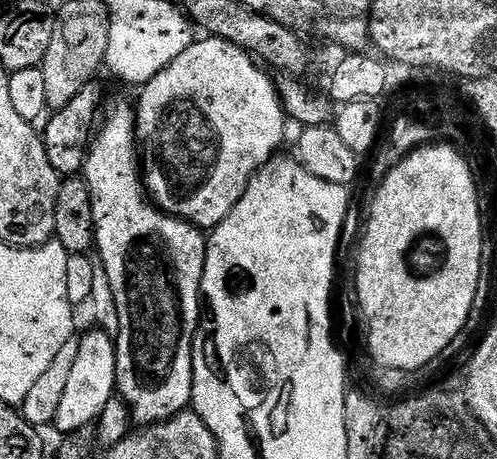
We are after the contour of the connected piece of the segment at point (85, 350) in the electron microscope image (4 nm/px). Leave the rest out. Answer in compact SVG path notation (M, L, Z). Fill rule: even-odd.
M97 327L90 328L85 337L78 340L78 359L70 370L70 380L66 383L66 391L62 395L62 403L58 403L58 415L54 429L60 435L77 431L78 427L96 423L106 410L106 403L116 393L116 343L115 340Z

